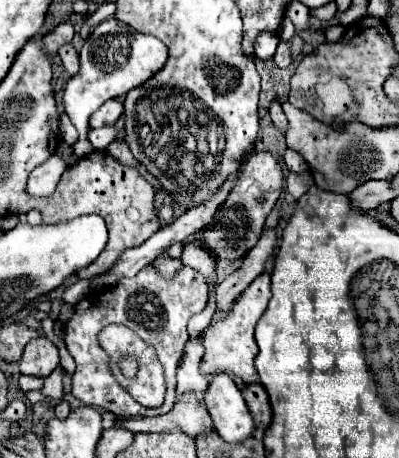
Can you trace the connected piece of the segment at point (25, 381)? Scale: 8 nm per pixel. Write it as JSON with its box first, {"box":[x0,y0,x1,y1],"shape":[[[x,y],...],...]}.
{"box":[18,375,44,393],"shape":[[[20,375],[18,387],[20,387],[24,393],[28,393],[28,391],[32,391],[34,387],[42,387],[42,383],[44,383],[44,379],[38,379],[38,377],[28,377],[28,375]]]}

